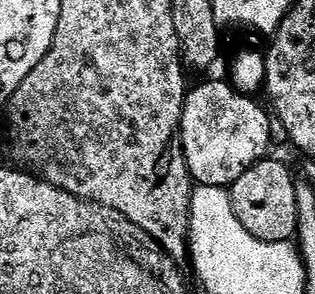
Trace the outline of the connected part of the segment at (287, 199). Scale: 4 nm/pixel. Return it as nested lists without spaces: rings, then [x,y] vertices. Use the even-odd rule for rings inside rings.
[[[265,158],[246,170],[230,189],[234,212],[254,238],[262,242],[292,240],[297,228],[296,180],[287,166]]]

